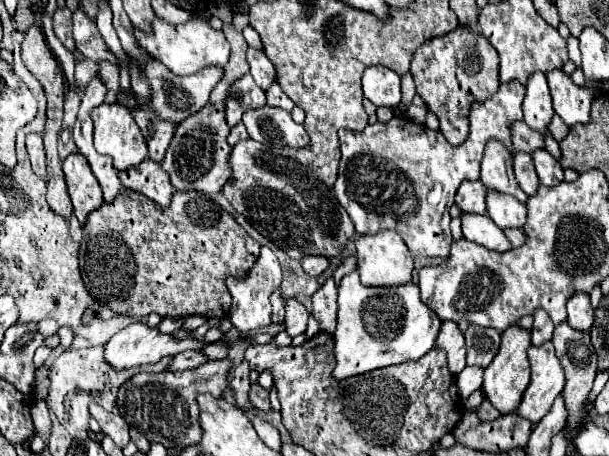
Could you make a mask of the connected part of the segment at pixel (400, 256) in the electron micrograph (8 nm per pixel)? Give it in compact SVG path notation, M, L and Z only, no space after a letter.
M381 230L377 234L359 236L355 240L355 246L357 246L357 270L365 286L399 286L411 282L413 256L397 232Z

